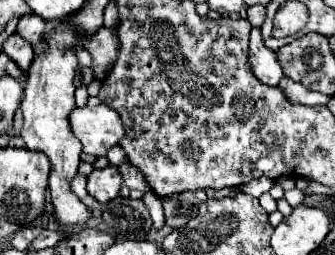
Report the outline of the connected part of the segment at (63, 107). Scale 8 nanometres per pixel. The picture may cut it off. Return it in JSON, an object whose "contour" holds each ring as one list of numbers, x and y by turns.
{"contour":[[67,23,55,27,55,31,47,37,49,49,41,55,35,55,27,71,25,99,21,103,21,113,23,113,21,135,25,139,25,147,33,151,43,151,51,161,49,197,53,203,53,217,61,225,79,225,91,219,91,211,81,203,81,199,69,187,71,179,77,175,79,155,81,155,81,141,73,135,69,125,69,115,75,109,73,77,79,65,73,47,81,45,79,39,81,33,71,29]]}

